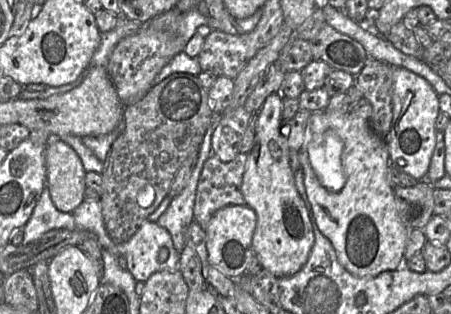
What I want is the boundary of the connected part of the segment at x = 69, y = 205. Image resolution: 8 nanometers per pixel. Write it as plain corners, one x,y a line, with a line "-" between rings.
50,135
45,159
46,186
55,207
73,213
84,201
86,190
87,172
79,155
57,135

